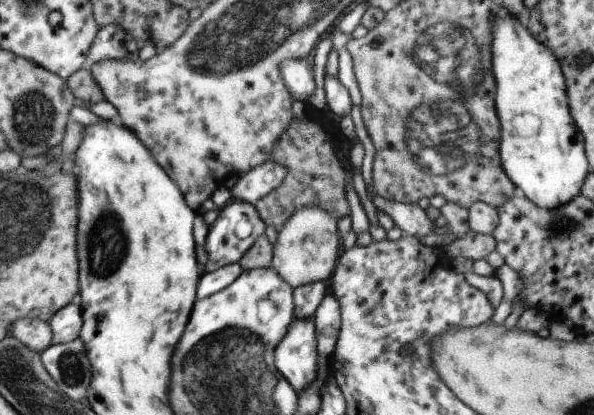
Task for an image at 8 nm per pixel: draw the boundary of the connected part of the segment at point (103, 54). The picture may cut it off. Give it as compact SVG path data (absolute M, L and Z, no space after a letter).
M117 24L99 27L95 39L89 46L87 60L89 65L106 60L136 60L138 48L136 39L129 31L122 30Z

